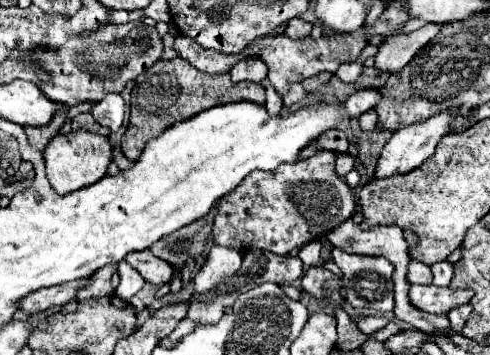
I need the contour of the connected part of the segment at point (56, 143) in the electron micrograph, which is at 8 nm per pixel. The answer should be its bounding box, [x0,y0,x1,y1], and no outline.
[44,130,112,196]

